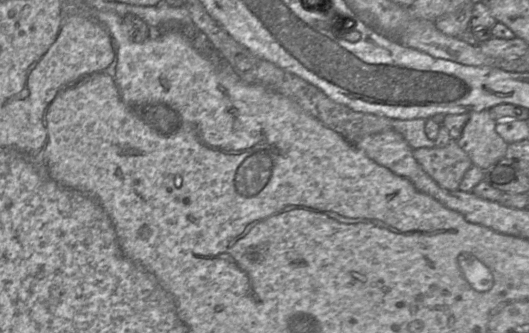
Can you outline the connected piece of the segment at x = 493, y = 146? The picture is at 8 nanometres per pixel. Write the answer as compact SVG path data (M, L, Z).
M489 110L467 114L469 120L456 141L468 154L472 165L484 170L505 156L508 143L496 132L497 121Z

